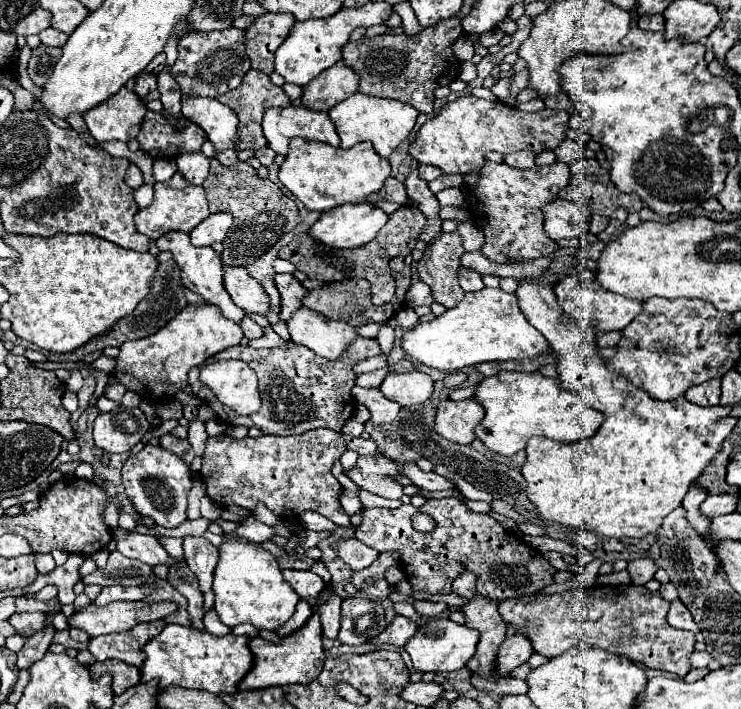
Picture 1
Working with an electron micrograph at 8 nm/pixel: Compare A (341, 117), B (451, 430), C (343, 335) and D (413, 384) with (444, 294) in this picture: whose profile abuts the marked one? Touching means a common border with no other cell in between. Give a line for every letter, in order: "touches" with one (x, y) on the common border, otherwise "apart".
A: apart
B: apart
C: apart
D: apart

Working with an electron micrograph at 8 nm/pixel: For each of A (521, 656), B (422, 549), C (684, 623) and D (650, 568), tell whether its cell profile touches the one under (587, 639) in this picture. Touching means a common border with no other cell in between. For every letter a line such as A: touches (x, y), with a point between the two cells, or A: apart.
A: touches (528, 639)
B: touches (511, 598)
C: touches (676, 627)
D: touches (637, 585)

